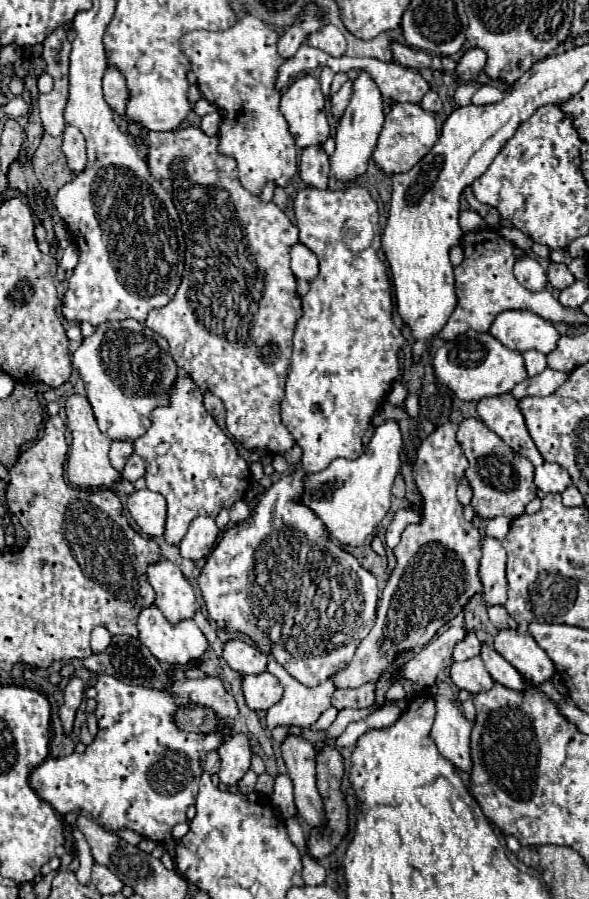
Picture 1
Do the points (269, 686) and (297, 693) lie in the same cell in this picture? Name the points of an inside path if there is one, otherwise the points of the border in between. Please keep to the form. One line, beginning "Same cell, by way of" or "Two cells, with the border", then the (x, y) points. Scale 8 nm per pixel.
Two cells, with the border (266, 671), (274, 674), (283, 686), (282, 699), (267, 711)

